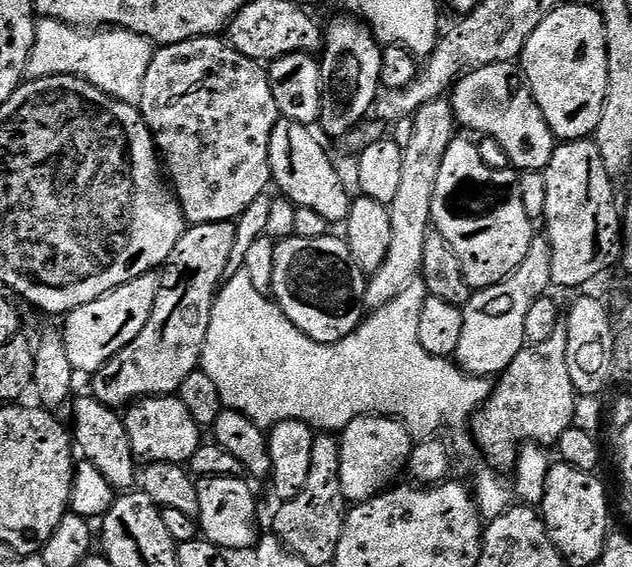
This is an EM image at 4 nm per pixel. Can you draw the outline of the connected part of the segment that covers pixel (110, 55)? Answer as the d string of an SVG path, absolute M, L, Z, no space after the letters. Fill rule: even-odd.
M41 18L37 22L35 46L31 46L25 76L30 80L48 76L78 76L108 96L137 106L143 98L143 78L147 78L147 66L154 51L152 40L127 28L82 30L58 20Z

